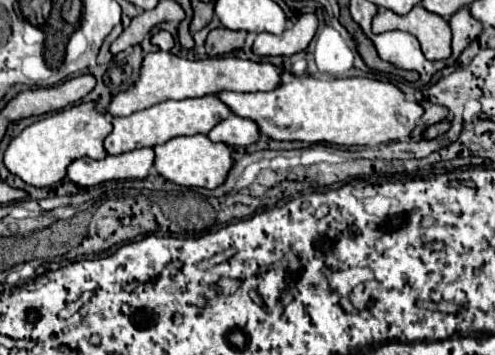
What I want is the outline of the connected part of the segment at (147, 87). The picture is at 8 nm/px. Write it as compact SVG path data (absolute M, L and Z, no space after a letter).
M154 51L144 57L140 79L136 81L136 85L124 93L118 93L112 99L108 113L116 117L126 117L168 99L180 101L190 97L218 95L222 91L240 91L240 93L272 91L280 83L282 83L280 69L272 63L256 63L256 61L246 61L238 57L214 57L214 59L190 61L190 59L180 59L170 51Z

